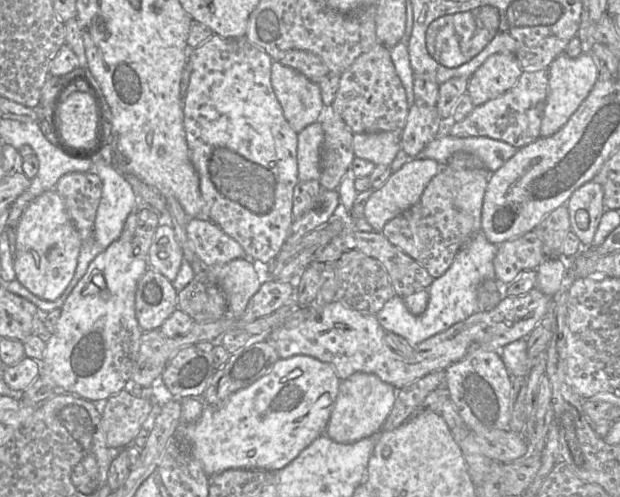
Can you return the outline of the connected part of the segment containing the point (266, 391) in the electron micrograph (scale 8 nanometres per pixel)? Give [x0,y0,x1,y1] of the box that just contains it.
[179,355,340,476]

